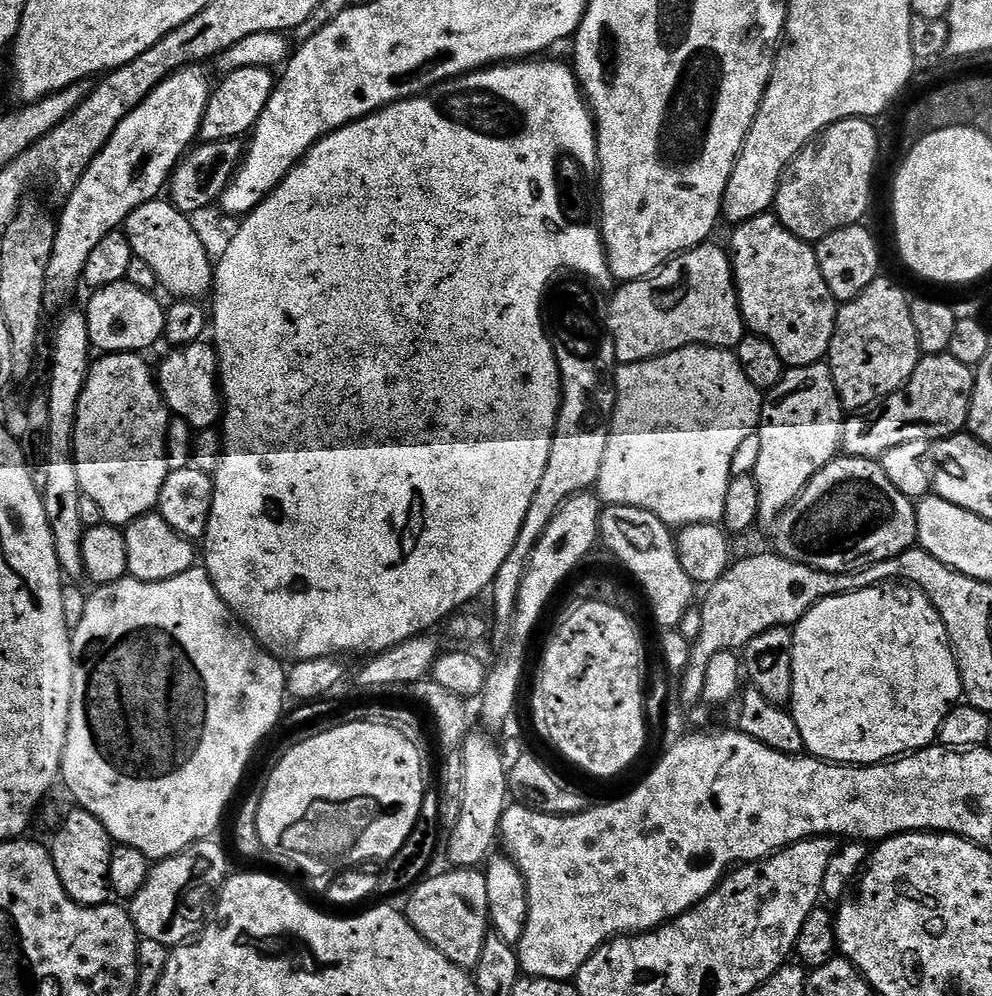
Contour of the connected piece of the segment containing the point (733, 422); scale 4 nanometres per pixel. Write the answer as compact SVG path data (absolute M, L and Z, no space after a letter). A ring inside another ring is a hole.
M691 344L682 350L674 350L665 356L655 356L637 364L620 364L616 372L616 413L610 416L606 458L602 458L602 470L598 481L598 496L605 505L620 508L641 508L669 526L689 524L714 524L724 519L728 483L732 481L732 459L738 446L757 431L762 407L762 392L746 378L735 351L726 348L709 348L707 344Z

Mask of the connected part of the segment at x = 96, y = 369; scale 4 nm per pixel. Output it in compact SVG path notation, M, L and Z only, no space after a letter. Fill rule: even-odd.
M110 352L101 355L91 361L88 376L84 379L84 389L78 398L76 406L76 421L72 434L72 457L76 459L76 469L78 470L78 482L80 491L85 497L92 499L92 504L101 512L103 523L115 524L117 526L127 526L132 520L144 516L147 512L153 511L160 503L162 486L166 482L169 474L168 466L168 425L170 413L164 404L164 399L160 396L160 385L157 384L153 369L148 369L148 364L144 361L143 355L134 352Z

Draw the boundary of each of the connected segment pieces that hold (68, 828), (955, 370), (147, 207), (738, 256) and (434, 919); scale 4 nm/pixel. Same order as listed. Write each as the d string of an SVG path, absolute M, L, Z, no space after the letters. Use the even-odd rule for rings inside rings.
M79 806L73 807L73 809L73 812L61 822L56 837L53 838L52 844L50 843L50 851L54 858L54 870L58 870L58 878L62 878L62 886L74 902L78 902L83 908L102 906L109 903L112 892L112 883L108 879L110 878L110 858L114 841L106 830L106 826L102 826L102 822L98 822L98 818L94 818L94 814L90 814Z
M947 354L924 356L904 387L885 396L879 404L845 419L840 443L843 455L880 460L894 450L894 446L910 442L935 442L958 435L968 426L975 381L973 369L958 362L958 358Z
M157 198L138 206L124 221L122 231L130 242L133 257L154 270L157 285L164 287L169 297L200 302L213 291L214 260L208 256L189 217L167 199Z
M775 214L755 216L735 225L731 231L732 271L736 278L736 293L740 298L745 325L755 335L771 342L788 368L821 363L827 357L828 347L834 338L838 302L830 294L830 286L826 286L822 270L818 270L815 247L809 241L794 235Z
M476 866L453 867L449 871L421 879L418 886L407 893L406 915L414 930L418 930L418 934L422 934L430 946L446 954L446 958L450 958L450 962L459 968L472 970L482 957L483 943L490 933L486 878ZM471 920L476 920L476 936L472 933Z

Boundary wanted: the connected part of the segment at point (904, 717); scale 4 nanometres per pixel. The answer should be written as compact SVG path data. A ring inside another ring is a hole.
M889 582L876 584L872 588L863 588L857 592L847 592L841 596L831 596L815 604L794 625L791 633L794 686L792 687L790 711L798 726L798 731L802 733L802 742L807 755L815 756L818 760L830 764L867 766L891 762L905 754L919 752L921 748L929 747L939 737L940 727L946 714L950 714L950 710L961 703L964 687L956 665L956 653L952 651L952 644L948 641L948 631L938 610L921 588L903 582Z

